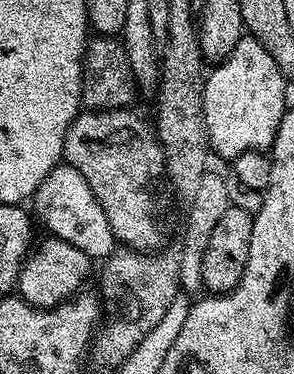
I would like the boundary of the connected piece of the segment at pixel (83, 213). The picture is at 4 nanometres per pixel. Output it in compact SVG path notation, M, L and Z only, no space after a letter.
M59 164L47 175L33 194L31 210L36 221L40 225L42 222L52 237L79 248L79 252L89 258L104 260L115 249L115 239L111 224L107 224L107 215L103 213L103 208L99 208L99 200L95 200L95 192L91 192L87 180L83 180L74 166Z

